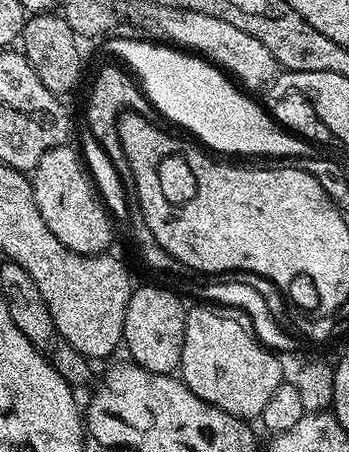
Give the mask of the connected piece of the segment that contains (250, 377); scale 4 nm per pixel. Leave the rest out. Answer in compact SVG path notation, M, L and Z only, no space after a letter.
M197 304L186 313L179 376L184 385L208 405L235 417L259 418L274 390L286 379L280 366L281 358L259 341L252 330L251 319L241 310Z

